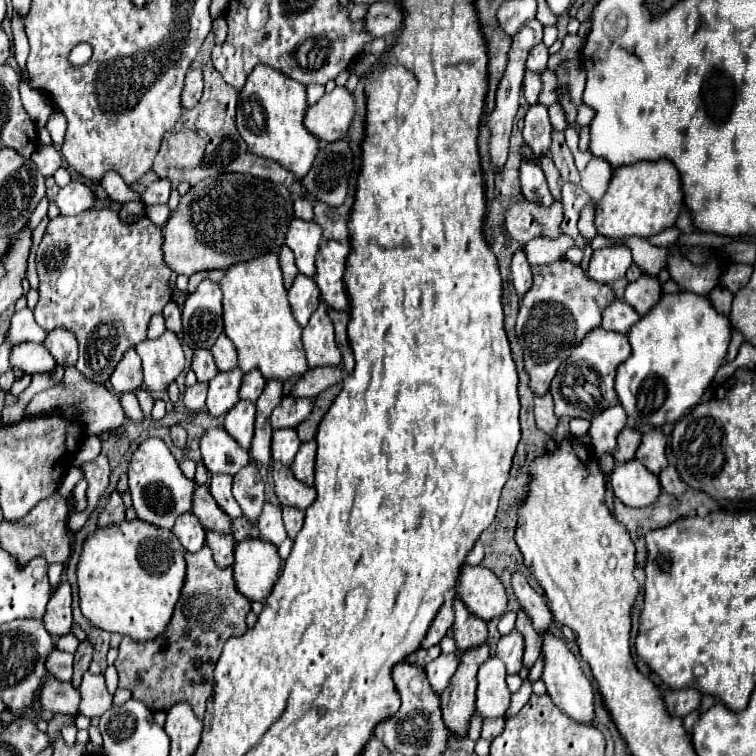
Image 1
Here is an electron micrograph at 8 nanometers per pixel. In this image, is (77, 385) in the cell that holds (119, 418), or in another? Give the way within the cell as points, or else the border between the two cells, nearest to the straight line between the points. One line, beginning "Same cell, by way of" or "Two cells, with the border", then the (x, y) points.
Same cell, by way of (97, 405)

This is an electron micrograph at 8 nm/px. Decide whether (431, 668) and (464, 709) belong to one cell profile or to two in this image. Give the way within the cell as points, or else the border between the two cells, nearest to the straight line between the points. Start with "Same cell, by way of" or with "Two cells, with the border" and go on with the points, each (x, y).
Two cells, with the border (440, 695), (445, 691), (453, 674), (456, 672), (459, 665), (459, 656)

